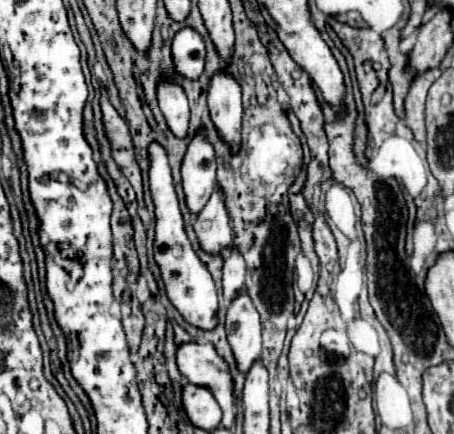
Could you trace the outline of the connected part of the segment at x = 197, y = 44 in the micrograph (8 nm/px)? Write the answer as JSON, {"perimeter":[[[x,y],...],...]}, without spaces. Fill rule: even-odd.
{"perimeter":[[[182,28],[172,40],[172,62],[180,76],[196,80],[204,72],[206,48],[200,34],[192,28]]]}

